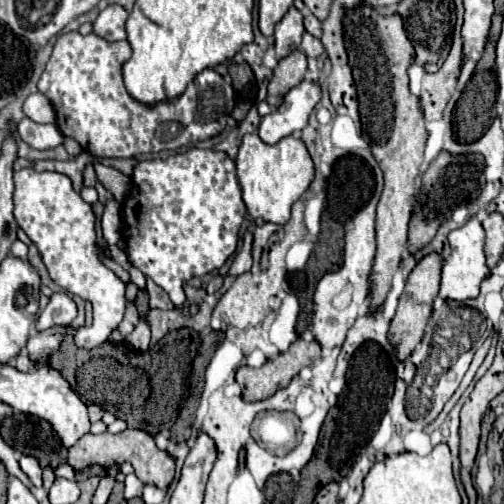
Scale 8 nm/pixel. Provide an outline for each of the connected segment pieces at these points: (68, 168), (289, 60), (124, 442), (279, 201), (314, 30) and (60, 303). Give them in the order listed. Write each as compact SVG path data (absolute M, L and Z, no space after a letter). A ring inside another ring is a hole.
M82 151L80 155L76 155L76 157L70 159L70 161L37 161L32 162L31 167L38 172L56 171L68 175L68 177L72 179L72 183L74 183L74 189L80 193L82 187L84 187L84 183L82 183L82 175L84 175L84 169L86 169L88 165L96 165L96 157L92 157L90 153Z
M298 49L292 51L288 57L280 59L280 63L274 69L274 77L268 85L268 103L272 107L278 107L284 101L284 95L296 87L306 75L306 57Z
M126 429L126 431L118 433L118 435L112 435L112 433L102 433L102 435L86 433L76 445L72 445L68 449L68 465L74 471L84 471L84 469L88 469L92 465L106 467L106 457L112 457L110 461L116 463L116 465L122 465L126 461L132 463L134 473L142 483L156 485L156 487L160 487L164 491L174 481L176 465L174 465L172 455L168 451L158 449L156 443L154 443L154 437L148 431L142 431L142 429Z
M248 133L242 139L236 173L242 187L242 199L248 207L248 213L256 221L270 221L284 225L290 219L290 209L294 201L310 187L314 181L314 161L306 145L298 137L284 137L276 145L266 145L258 133Z
M306 15L306 17L304 17L304 27L306 27L306 31L308 31L310 35L322 37L322 23L320 23L314 15Z
M54 293L34 327L36 331L46 331L54 325L68 325L74 321L77 314L78 309L73 299L70 299L66 293Z

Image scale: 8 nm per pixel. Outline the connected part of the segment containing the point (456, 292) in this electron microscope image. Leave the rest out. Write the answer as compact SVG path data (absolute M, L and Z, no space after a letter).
M472 217L466 225L462 225L460 229L454 229L448 235L448 243L452 247L452 255L450 255L450 261L442 265L442 285L440 285L438 297L452 299L452 301L468 301L468 299L478 297L480 283L490 273L490 269L486 267L486 261L484 261L484 251L482 251L484 229L482 229L478 217Z

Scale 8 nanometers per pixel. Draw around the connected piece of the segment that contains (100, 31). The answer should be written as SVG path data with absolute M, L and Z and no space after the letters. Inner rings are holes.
M108 5L94 21L94 33L108 41L126 39L126 21L128 11L122 5Z

